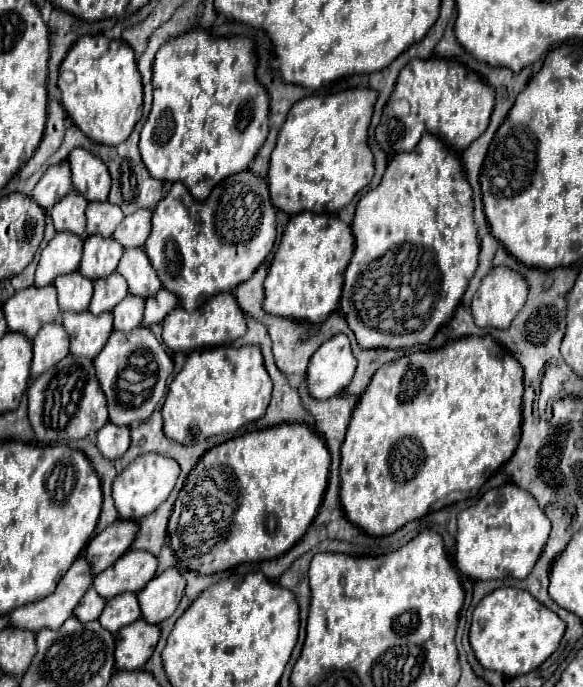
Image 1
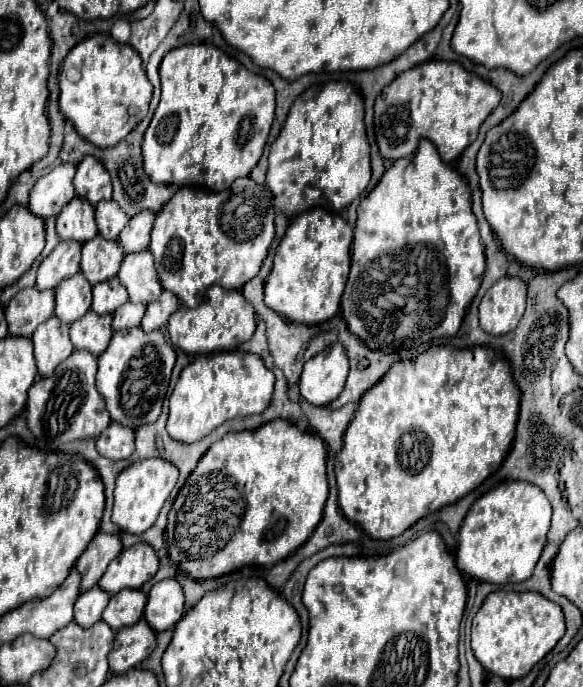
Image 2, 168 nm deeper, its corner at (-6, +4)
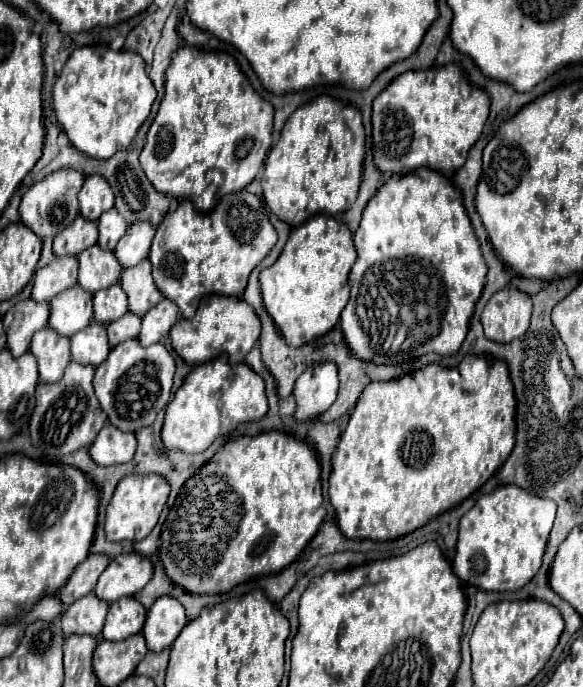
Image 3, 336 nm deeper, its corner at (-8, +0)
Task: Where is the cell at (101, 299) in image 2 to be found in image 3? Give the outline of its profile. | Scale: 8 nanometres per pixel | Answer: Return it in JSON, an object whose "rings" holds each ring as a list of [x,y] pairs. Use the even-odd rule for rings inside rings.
{"rings":[[[112,284],[94,294],[94,320],[110,324],[128,312],[128,302],[120,284]]]}

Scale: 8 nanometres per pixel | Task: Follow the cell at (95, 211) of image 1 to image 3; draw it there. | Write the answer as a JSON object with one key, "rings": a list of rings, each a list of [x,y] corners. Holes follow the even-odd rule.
{"rings":[[[116,208],[104,212],[104,216],[100,216],[100,220],[98,220],[98,232],[100,232],[98,244],[100,244],[102,248],[114,250],[116,244],[118,244],[118,240],[126,234],[126,228],[128,228],[128,224],[126,224],[126,220],[116,212]]]}

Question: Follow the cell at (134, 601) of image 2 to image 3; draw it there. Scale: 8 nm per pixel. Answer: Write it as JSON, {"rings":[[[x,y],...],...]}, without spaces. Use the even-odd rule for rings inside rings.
{"rings":[[[132,596],[120,598],[110,604],[102,636],[114,642],[126,640],[142,632],[144,620],[146,620],[146,608],[138,600],[134,600]]]}

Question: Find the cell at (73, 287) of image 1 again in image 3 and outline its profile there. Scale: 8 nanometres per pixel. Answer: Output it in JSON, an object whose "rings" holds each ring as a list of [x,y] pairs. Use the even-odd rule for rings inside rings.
{"rings":[[[80,286],[60,292],[50,300],[48,326],[58,334],[70,338],[92,322],[92,294]]]}

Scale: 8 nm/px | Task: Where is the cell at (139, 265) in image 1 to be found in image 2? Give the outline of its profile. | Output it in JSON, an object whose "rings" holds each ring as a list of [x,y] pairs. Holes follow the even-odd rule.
{"rings":[[[148,250],[126,254],[118,272],[120,282],[130,294],[130,302],[150,304],[162,294],[162,284]]]}

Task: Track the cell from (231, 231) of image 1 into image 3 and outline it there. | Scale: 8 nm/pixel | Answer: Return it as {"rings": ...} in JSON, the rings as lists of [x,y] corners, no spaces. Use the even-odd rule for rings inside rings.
{"rings":[[[246,190],[224,196],[212,212],[198,212],[190,200],[182,200],[178,208],[162,220],[152,240],[148,260],[152,264],[152,278],[156,282],[156,288],[168,300],[176,302],[184,318],[190,318],[196,312],[198,302],[206,294],[240,296],[248,284],[250,272],[260,264],[260,260],[276,244],[276,230],[270,224],[268,216],[270,214],[268,214],[266,204]]]}

